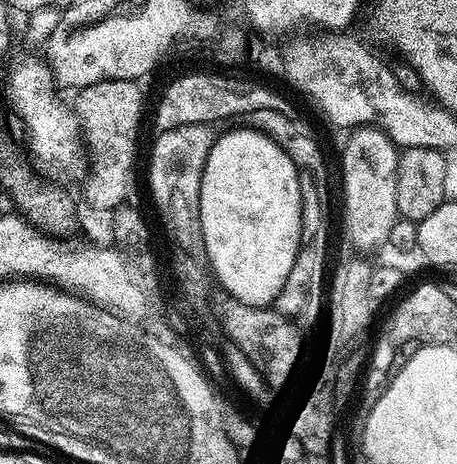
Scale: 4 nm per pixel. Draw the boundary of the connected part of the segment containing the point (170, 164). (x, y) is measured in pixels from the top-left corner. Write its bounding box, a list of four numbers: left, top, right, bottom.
[148,124,218,253]

